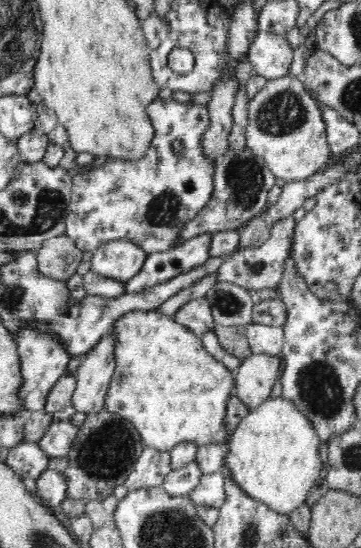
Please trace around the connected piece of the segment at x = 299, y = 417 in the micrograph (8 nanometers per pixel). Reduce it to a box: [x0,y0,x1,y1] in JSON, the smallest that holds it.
[223,396,322,516]

